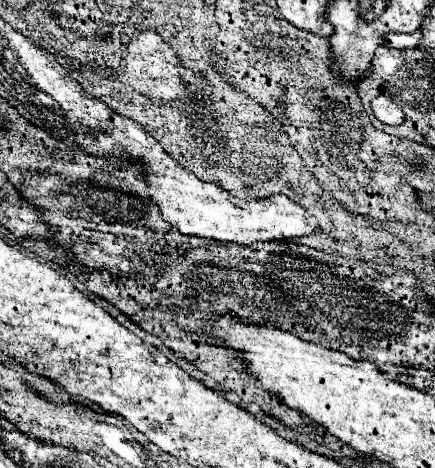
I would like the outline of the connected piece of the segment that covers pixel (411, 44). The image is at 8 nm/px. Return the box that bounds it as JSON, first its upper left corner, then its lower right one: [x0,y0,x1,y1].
[383,30,419,50]

